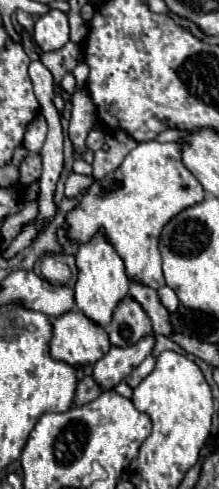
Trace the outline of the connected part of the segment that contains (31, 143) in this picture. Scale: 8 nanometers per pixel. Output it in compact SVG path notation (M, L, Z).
M36 116L28 128L26 128L26 134L24 134L24 148L28 152L38 152L38 146L44 144L46 140L46 132L48 132L48 126L46 126L46 120L44 116Z

